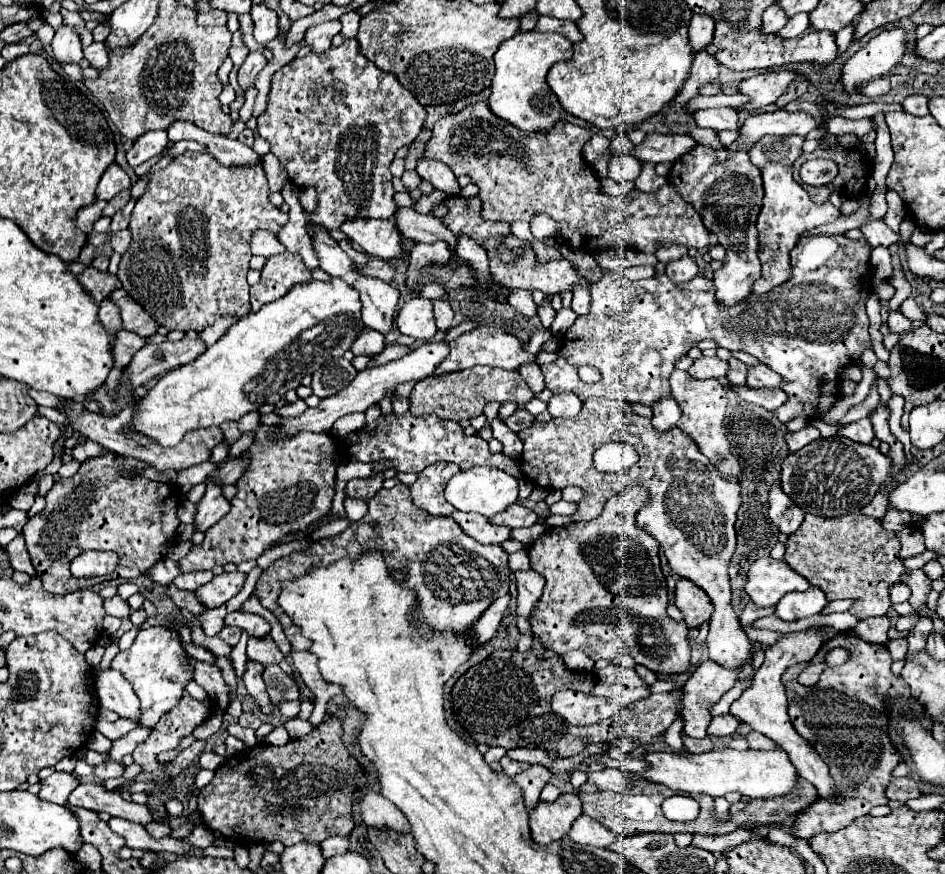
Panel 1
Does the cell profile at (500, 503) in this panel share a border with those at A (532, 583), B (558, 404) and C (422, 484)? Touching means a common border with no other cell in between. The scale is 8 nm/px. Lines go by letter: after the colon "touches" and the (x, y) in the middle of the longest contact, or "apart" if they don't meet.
A: apart
B: apart
C: touches (445, 487)

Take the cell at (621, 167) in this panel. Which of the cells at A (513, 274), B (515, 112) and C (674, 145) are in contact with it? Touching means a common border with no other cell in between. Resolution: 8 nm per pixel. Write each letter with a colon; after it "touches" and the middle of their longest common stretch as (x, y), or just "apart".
A: apart
B: apart
C: touches (637, 158)

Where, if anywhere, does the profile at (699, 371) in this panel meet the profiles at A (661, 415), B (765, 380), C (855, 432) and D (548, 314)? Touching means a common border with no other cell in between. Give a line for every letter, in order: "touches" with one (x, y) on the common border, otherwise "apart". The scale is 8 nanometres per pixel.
A: apart
B: apart
C: apart
D: apart

